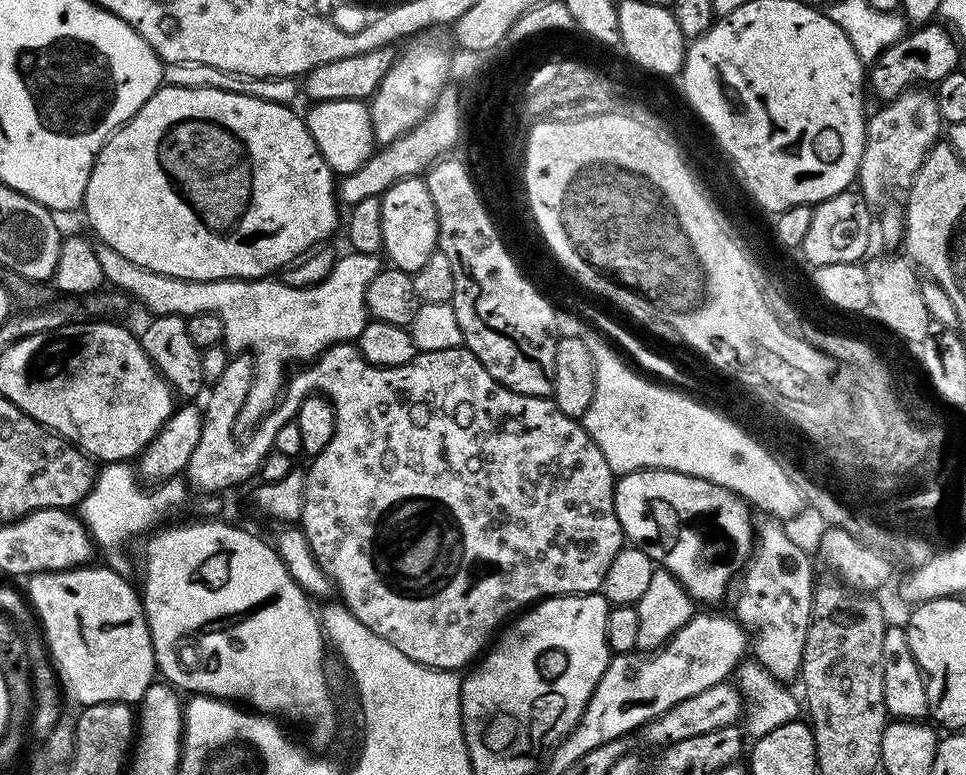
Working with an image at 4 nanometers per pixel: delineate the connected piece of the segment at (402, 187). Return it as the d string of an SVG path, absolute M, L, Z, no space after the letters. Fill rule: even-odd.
M408 176L405 180L394 182L390 190L380 197L382 206L383 255L388 256L387 263L403 272L422 270L426 258L438 251L438 214L434 210L434 198L430 198L427 179L420 176Z

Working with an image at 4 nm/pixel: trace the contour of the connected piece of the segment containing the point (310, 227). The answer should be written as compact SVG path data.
M171 86L157 88L153 96L109 136L96 155L82 205L82 212L88 215L89 226L96 231L95 239L112 247L122 257L134 262L135 266L183 280L263 280L287 268L313 248L323 245L327 241L324 239L335 230L336 223L342 220L338 207L338 180L326 158L322 158L305 117L301 113L299 116L294 109L286 104L248 96L244 92Z

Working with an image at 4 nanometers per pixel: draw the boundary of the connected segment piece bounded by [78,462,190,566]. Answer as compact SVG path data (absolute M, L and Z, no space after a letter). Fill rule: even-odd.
M108 462L97 471L90 494L86 494L78 506L78 515L91 534L93 545L108 555L109 565L116 566L120 560L120 544L126 543L131 536L143 537L151 533L175 504L187 502L188 492L190 485L187 479L173 478L155 486L145 486L131 463Z

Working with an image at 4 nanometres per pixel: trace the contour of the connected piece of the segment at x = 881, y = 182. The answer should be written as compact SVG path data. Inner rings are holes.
M920 86L909 88L898 98L881 103L879 107L873 116L871 113L867 117L862 162L856 175L858 191L870 206L887 205L891 196L907 193L912 179L932 147L941 139L945 127L935 95Z

